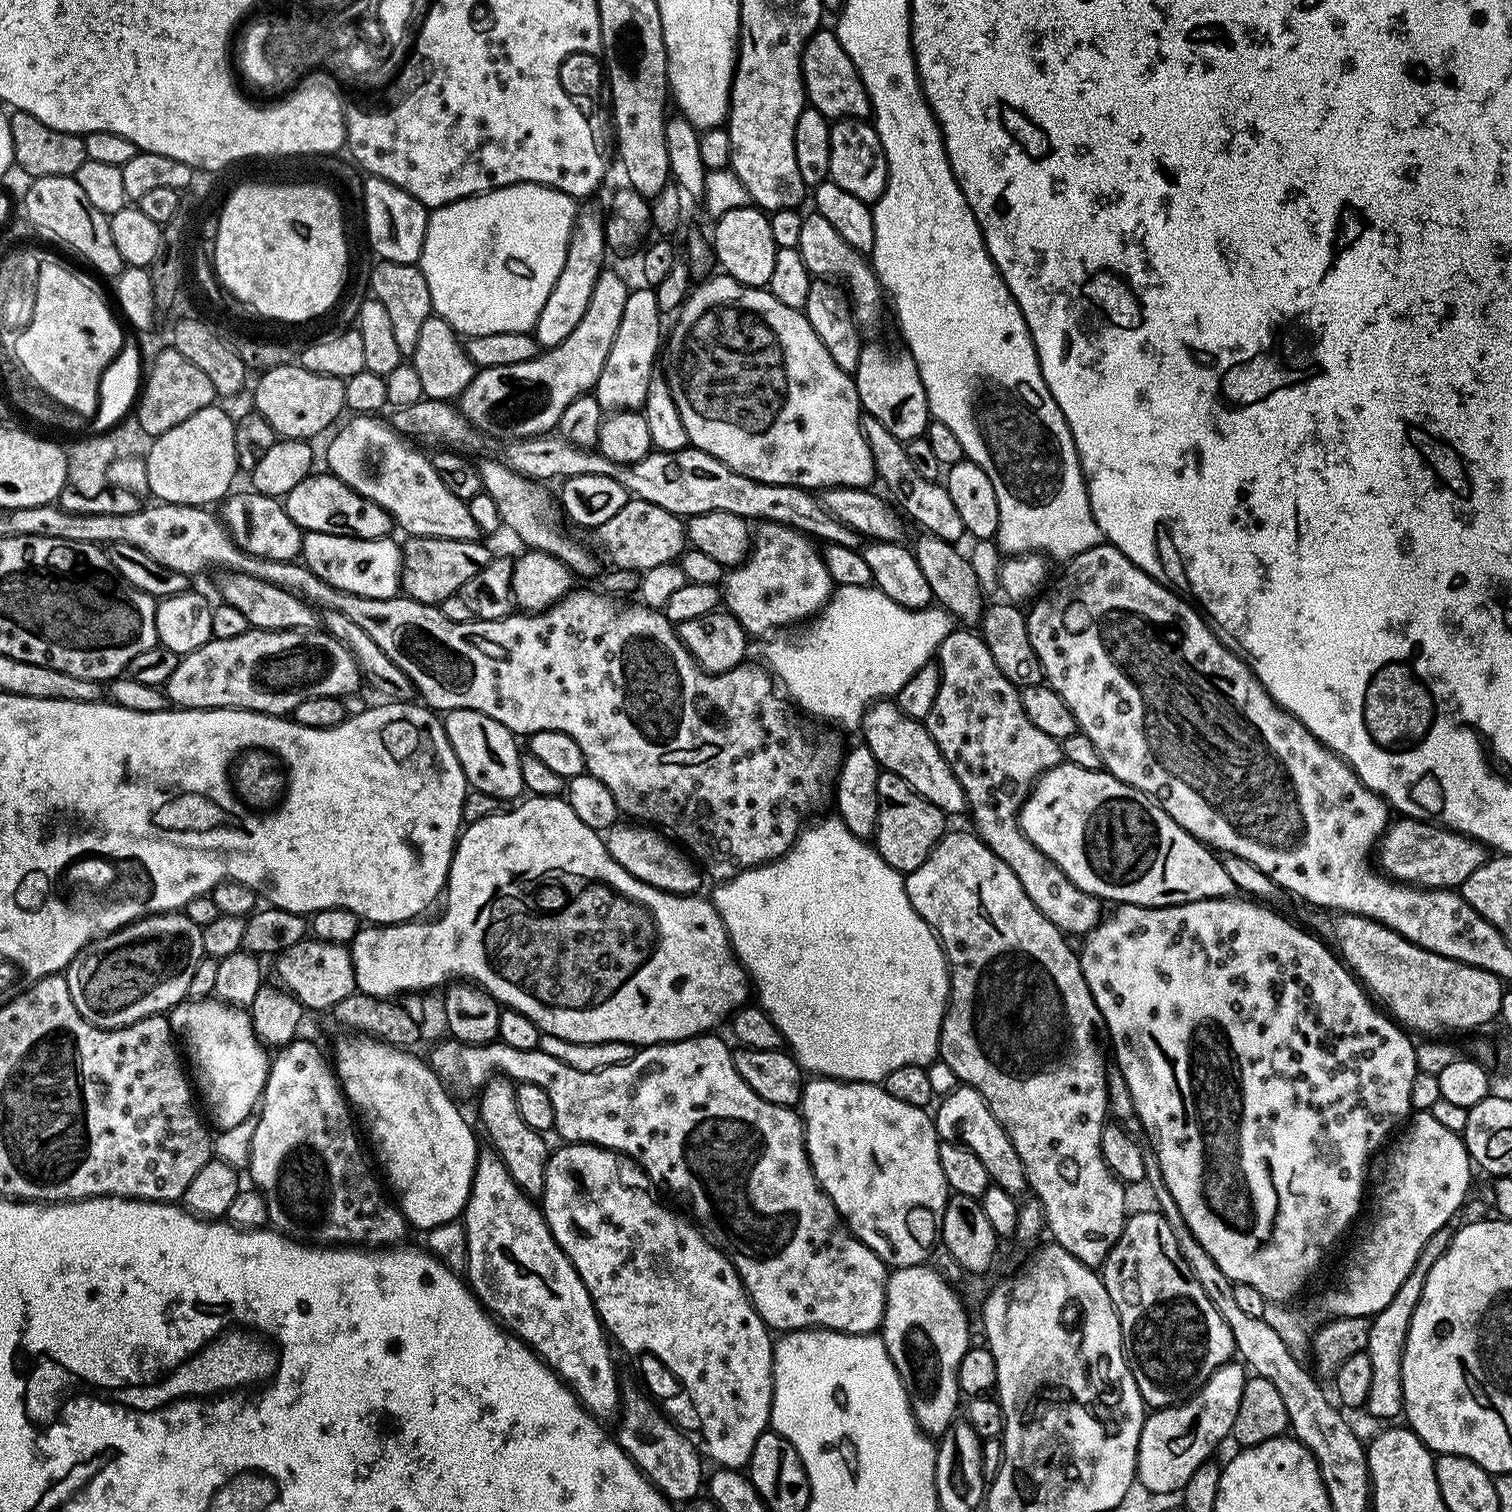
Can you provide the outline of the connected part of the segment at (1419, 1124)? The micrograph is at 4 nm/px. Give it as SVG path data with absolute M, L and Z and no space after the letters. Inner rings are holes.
M1416 1112L1403 1131L1395 1137L1396 1145L1394 1140L1383 1153L1380 1168L1384 1172L1371 1177L1370 1199L1366 1204L1368 1229L1352 1261L1344 1268L1340 1288L1324 1296L1324 1308L1329 1317L1371 1318L1390 1306L1390 1298L1398 1294L1398 1286L1402 1286L1406 1274L1414 1270L1414 1262L1418 1262L1418 1254L1422 1254L1422 1246L1426 1246L1430 1234L1449 1227L1448 1219L1463 1206L1468 1196L1474 1165L1463 1135L1446 1130L1431 1112Z

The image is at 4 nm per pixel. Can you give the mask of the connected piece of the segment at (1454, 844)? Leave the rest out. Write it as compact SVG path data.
M1400 818L1397 821L1397 824L1396 821L1389 823L1378 841L1378 856L1380 852L1378 868L1383 875L1399 883L1411 884L1418 888L1456 890L1462 882L1466 882L1466 878L1470 878L1470 874L1474 874L1474 870L1478 870L1478 866L1482 866L1490 859L1489 849L1473 836L1463 836L1460 832L1453 832L1451 828L1426 820Z

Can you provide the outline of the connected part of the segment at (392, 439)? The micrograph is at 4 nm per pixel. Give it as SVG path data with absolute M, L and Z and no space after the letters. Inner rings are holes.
M375 415L351 417L352 421L328 444L328 468L331 475L337 476L346 486L350 486L358 494L370 498L382 510L392 515L395 527L405 528L409 537L433 536L447 540L476 540L481 535L474 518L470 516L465 501L459 500L450 490L446 490L446 482L438 478L431 459L423 456L416 448L411 448L409 441L391 423L384 424Z

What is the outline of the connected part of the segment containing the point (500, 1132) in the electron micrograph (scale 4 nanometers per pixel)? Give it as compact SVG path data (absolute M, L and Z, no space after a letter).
M493 1074L478 1093L480 1099L480 1124L488 1135L491 1151L498 1153L506 1170L510 1170L510 1178L514 1178L517 1186L527 1196L540 1198L546 1186L546 1166L550 1155L550 1147L541 1133L535 1132L518 1110L516 1084L508 1077Z

